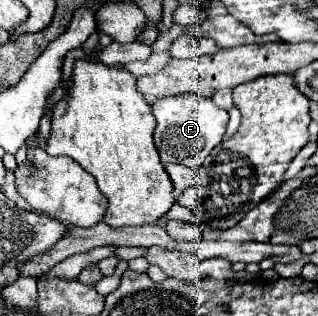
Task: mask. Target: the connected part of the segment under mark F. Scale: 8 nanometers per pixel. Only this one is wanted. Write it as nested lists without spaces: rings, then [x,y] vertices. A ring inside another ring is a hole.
[[[193,93],[157,99],[153,103],[153,115],[157,119],[153,137],[161,163],[181,163],[187,167],[199,167],[205,161],[211,149],[221,143],[229,121],[225,109],[217,107],[211,99]]]

